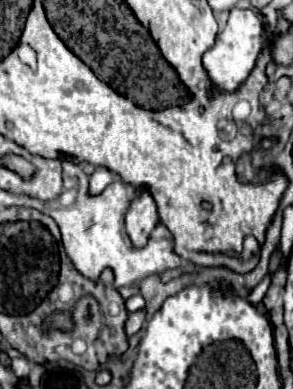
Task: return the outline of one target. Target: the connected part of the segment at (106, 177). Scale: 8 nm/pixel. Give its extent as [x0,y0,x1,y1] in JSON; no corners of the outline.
[90,167,114,195]

